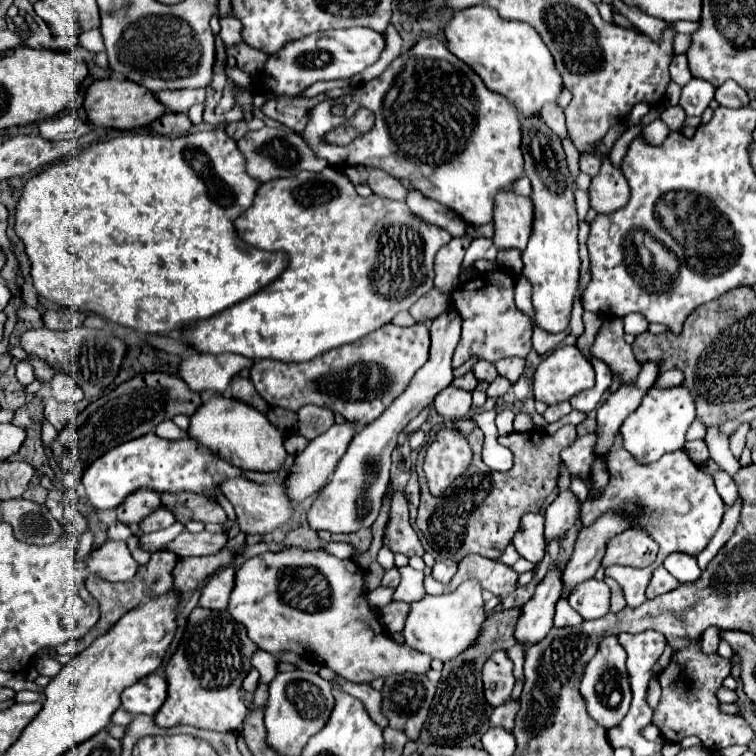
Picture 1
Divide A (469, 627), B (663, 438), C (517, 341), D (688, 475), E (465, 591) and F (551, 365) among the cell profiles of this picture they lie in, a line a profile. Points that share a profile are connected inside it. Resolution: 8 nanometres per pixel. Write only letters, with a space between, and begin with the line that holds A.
A E
B
C
D
F

